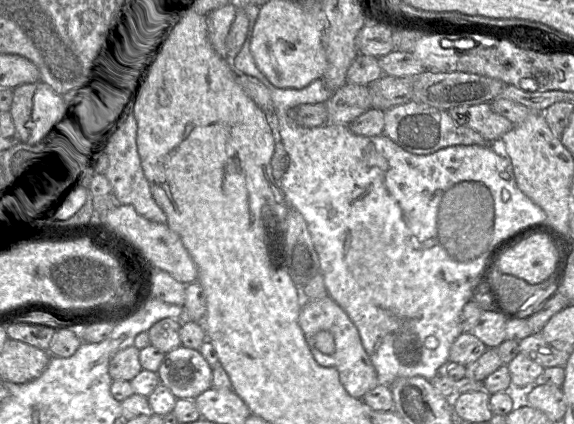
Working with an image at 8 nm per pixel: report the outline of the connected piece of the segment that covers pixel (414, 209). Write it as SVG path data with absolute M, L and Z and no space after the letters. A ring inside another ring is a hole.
M254 27L249 28L249 32L247 34L247 37L246 37L240 51L231 59L231 62L237 70L244 73L245 75L256 78L263 85L265 85L270 92L272 100L274 101L275 113L277 115L277 120L278 120L278 132L275 135L276 135L277 140L279 140L283 143L285 150L289 156L288 169L285 172L285 174L282 176L280 181L278 181L277 183L279 184L282 195L283 195L285 201L288 203L289 207L299 211L303 215L305 221L307 222L308 229L312 236L312 241L314 243L315 249L319 256L320 272L324 278L325 286L328 291L328 296L330 296L335 302L337 302L345 310L345 312L348 314L348 316L350 317L350 319L356 326L356 328L360 334L364 349L365 349L366 353L368 354L368 356L372 362L372 365L374 366L374 368L376 370L379 384L391 385L397 378L400 378L400 377L422 376L422 377L426 378L427 380L432 379L433 377L435 377L437 375L438 368L441 365L443 365L446 361L448 361L450 347L451 347L452 343L454 342L454 340L461 334L461 323L460 323L461 310L462 310L464 304L471 299L472 294L474 293L474 289L480 283L480 280L479 280L480 271L481 271L483 262L484 262L489 250L491 249L491 247L498 240L509 235L510 233L514 232L515 230L517 230L519 228L530 226L530 225L535 225L535 224L540 224L541 221L546 220L545 212L543 211L543 209L541 207L539 207L536 203L534 203L528 196L526 196L518 187L516 180L515 180L515 175L513 173L511 159L507 155L506 152L503 152L503 143L502 143L501 139L500 139L500 142L492 142L486 146L453 145L453 146L449 146L449 147L445 147L440 150L437 150L436 152L431 153L431 154L417 155L417 154L413 154L411 152L406 151L405 149L403 149L393 140L391 140L385 134L375 135L375 136L359 136L359 135L352 133L347 125L325 124L320 127L307 128L307 127L303 127L303 126L296 124L288 116L288 111L290 109L292 109L298 105L301 105L301 104L326 102L331 97L333 92L331 92L328 89L328 87L325 85L325 83L322 79L317 79L301 89L274 87L268 81L268 79L265 77L265 75L259 70L259 68L257 67L257 65L254 61L254 58L252 56L252 53L250 50L250 43L251 43L251 34L252 34L253 28Z

